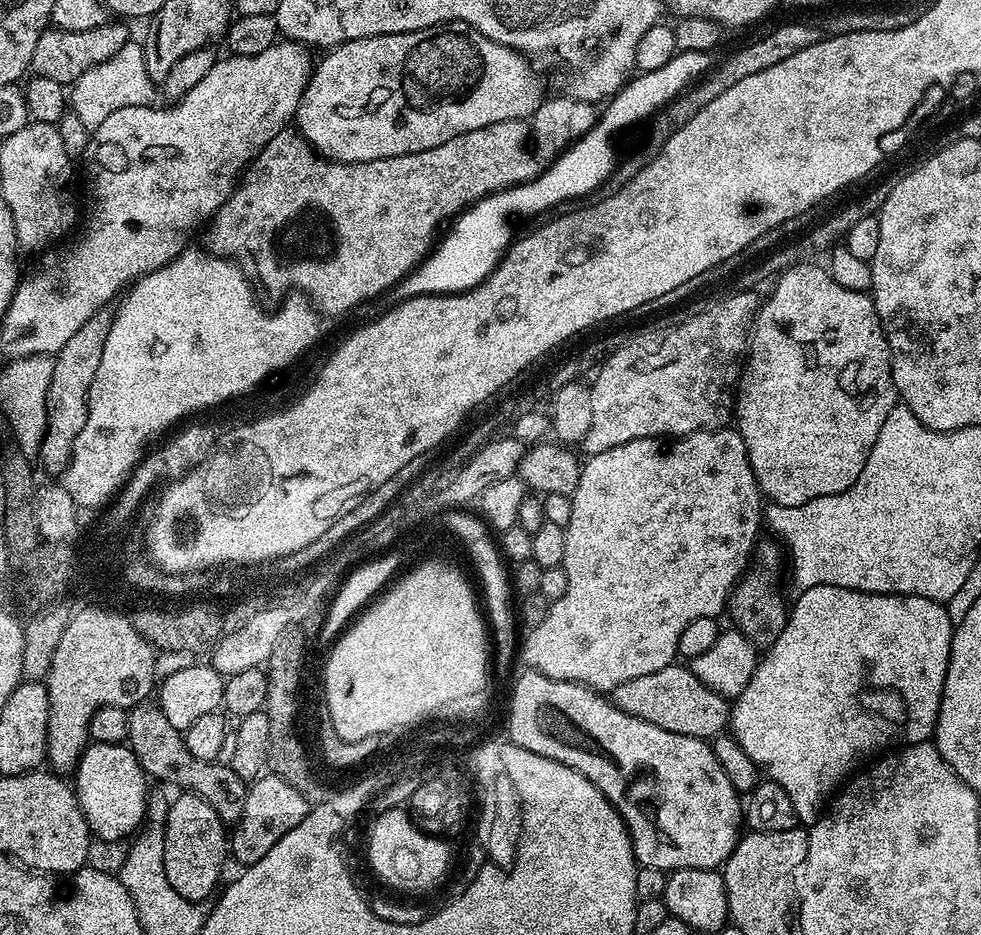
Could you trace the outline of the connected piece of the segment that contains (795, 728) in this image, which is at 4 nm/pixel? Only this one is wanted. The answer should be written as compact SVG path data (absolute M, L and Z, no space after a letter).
M825 584L805 588L799 595L796 605L794 603L791 605L788 621L782 634L778 634L778 642L774 642L774 646L770 646L759 657L746 690L742 690L742 694L737 696L731 705L730 734L739 742L742 750L750 754L750 758L761 773L778 786L782 786L786 794L790 794L790 802L794 802L797 821L812 822L817 819L818 813L825 807L824 799L828 795L831 797L853 775L852 767L859 760L872 755L875 757L876 748L882 747L883 744L896 744L892 746L923 744L933 739L940 709L940 695L944 689L944 679L950 662L954 622L948 616L948 609L941 601L921 596L890 596L883 592L859 592L857 588L826 586Z

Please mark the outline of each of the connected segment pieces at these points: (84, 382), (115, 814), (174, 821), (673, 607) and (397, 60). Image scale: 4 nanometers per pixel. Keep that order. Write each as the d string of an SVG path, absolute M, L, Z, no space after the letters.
M111 307L100 309L70 337L70 342L62 346L54 354L53 374L47 396L48 427L45 430L44 441L40 446L38 460L50 471L59 473L72 460L72 443L86 426L88 417L88 392L92 389L94 374L98 374L98 365L102 362L102 350L106 346L106 334L110 334L110 326L114 312Z
M89 743L74 769L75 776L74 787L80 809L97 841L124 840L129 835L128 840L145 823L150 780L130 747Z
M177 795L170 806L164 826L165 870L170 885L185 899L204 902L212 891L217 891L216 883L224 872L224 859L227 861L230 856L230 836L224 827L225 819L198 795Z
M732 426L692 432L688 436L675 438L638 438L610 450L591 453L587 459L580 469L578 486L571 494L570 522L564 528L566 554L562 567L566 574L566 594L549 603L548 613L541 624L527 629L528 637L525 640L523 637L522 650L524 646L524 660L528 663L525 665L531 671L540 672L546 678L585 684L599 693L608 694L622 682L630 682L630 678L654 674L654 670L662 670L673 663L678 656L678 638L682 638L682 630L686 630L690 622L698 622L698 618L716 618L719 612L727 609L732 589L748 571L758 543L756 535L760 532L760 524L762 528L762 493L746 454L746 442L742 442L739 432Z
M462 22L436 24L433 28L423 28L413 32L382 34L370 38L354 38L325 51L321 56L324 57L321 60L319 57L318 63L313 67L312 76L309 78L306 90L300 99L300 105L294 117L294 124L300 135L316 149L319 155L330 160L341 160L343 164L357 164L358 162L405 156L422 150L434 150L434 146L442 146L442 142L450 142L450 138L458 138L462 134L482 130L494 122L523 120L531 117L536 107L546 98L544 84L532 73L533 61L529 57L514 48L507 48L490 38L486 38L478 30L474 30L470 25Z

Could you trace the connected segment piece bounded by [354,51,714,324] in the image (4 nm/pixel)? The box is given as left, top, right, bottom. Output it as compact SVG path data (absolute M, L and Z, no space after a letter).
M686 51L678 52L670 62L666 62L659 70L637 73L631 77L606 103L606 107L601 109L595 126L585 134L581 140L576 141L566 152L561 152L555 160L551 161L541 171L540 175L534 180L529 180L526 184L517 184L515 188L506 188L499 192L492 193L491 196L485 196L483 200L476 201L467 210L459 213L455 217L452 229L448 232L448 237L444 241L437 243L431 249L429 255L425 256L404 279L400 280L393 288L387 292L380 292L374 298L363 300L354 310L354 316L360 319L364 324L372 324L380 316L385 316L391 308L398 307L405 300L412 299L413 296L438 296L441 294L455 294L466 292L469 288L480 283L496 269L500 262L500 257L508 250L508 245L514 239L512 227L516 220L523 216L536 216L539 212L544 212L547 208L552 208L555 204L560 204L563 200L572 200L575 196L584 196L587 192L592 192L596 187L603 185L612 169L616 165L614 158L614 132L622 130L642 119L649 119L655 115L661 108L668 104L674 97L679 96L694 81L697 81L702 75L705 75L714 64L713 55L704 51Z

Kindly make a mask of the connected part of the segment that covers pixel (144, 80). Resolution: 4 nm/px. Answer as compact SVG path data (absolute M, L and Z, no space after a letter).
M129 42L122 50L118 50L106 62L86 70L70 85L70 108L78 118L82 118L82 126L95 130L114 114L114 110L122 110L126 106L149 106L153 103L158 88L146 74L146 58L144 49L139 43Z

